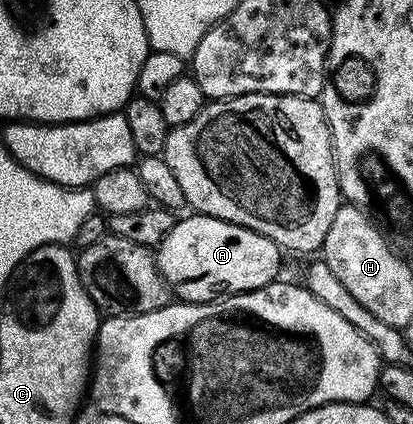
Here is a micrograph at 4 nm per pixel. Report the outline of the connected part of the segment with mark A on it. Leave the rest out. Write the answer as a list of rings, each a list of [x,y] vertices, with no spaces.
[[[190,213],[187,219],[179,218],[174,228],[156,248],[158,271],[171,292],[183,303],[208,303],[227,293],[255,291],[275,282],[282,267],[283,252],[268,237],[247,227],[229,223],[216,217]]]

